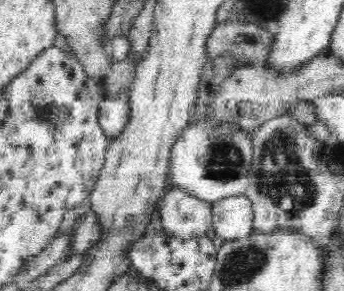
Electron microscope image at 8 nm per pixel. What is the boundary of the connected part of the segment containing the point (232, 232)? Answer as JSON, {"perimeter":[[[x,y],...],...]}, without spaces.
{"perimeter":[[[246,194],[212,202],[212,226],[217,236],[236,240],[253,231],[253,208]]]}

